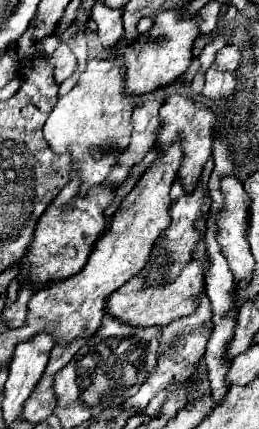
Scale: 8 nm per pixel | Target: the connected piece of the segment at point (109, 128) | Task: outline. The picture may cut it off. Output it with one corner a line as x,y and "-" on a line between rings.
88,58
88,66
80,74
76,86
68,94
58,96
58,102
44,124
44,138
50,144
50,148
56,154
62,152
72,154
72,164
78,168
76,172
82,178
82,190
88,190
90,186
104,182
114,164
112,156
94,160
92,148
102,146
106,152
124,150
130,142
134,104
132,96
124,90
126,90
126,80
122,68
114,58
110,60

